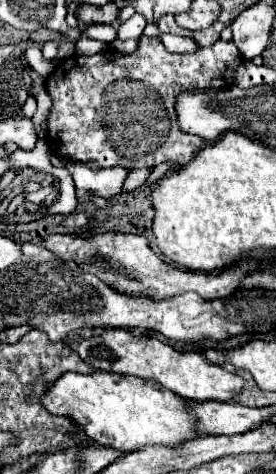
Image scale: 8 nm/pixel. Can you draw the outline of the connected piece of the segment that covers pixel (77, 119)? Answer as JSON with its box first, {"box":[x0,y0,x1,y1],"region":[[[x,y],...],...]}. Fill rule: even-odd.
{"box":[46,37,240,169],"region":[[[142,37],[142,41],[138,43],[138,49],[132,55],[120,55],[126,57],[126,75],[116,79],[116,71],[114,67],[106,67],[104,57],[102,55],[94,55],[94,57],[80,57],[80,55],[70,55],[62,61],[58,61],[54,73],[46,79],[46,91],[52,99],[52,109],[50,109],[50,117],[48,117],[48,133],[46,133],[46,141],[52,149],[52,153],[56,153],[58,157],[66,159],[66,161],[98,161],[102,167],[124,167],[124,169],[154,169],[160,163],[172,163],[174,169],[184,167],[186,163],[190,163],[194,159],[194,155],[200,151],[202,147],[202,137],[198,135],[186,135],[180,127],[178,127],[178,115],[174,115],[174,99],[178,95],[178,91],[204,91],[210,87],[230,87],[234,85],[234,71],[240,65],[240,51],[236,49],[236,45],[232,41],[214,41],[210,47],[202,47],[196,53],[170,53],[166,51],[166,47],[162,45],[162,41],[158,37]]]}

